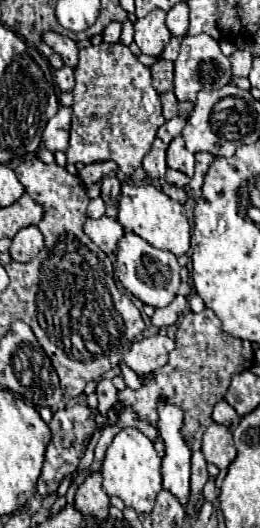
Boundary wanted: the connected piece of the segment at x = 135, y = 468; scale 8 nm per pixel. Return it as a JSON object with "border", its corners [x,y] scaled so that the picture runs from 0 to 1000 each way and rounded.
{"border":[[[465,811],[404,852],[388,902],[396,928],[419,939],[458,939],[481,958],[504,958],[527,970],[581,970],[596,939],[619,928],[619,864],[596,856],[588,837],[542,814]]]}

